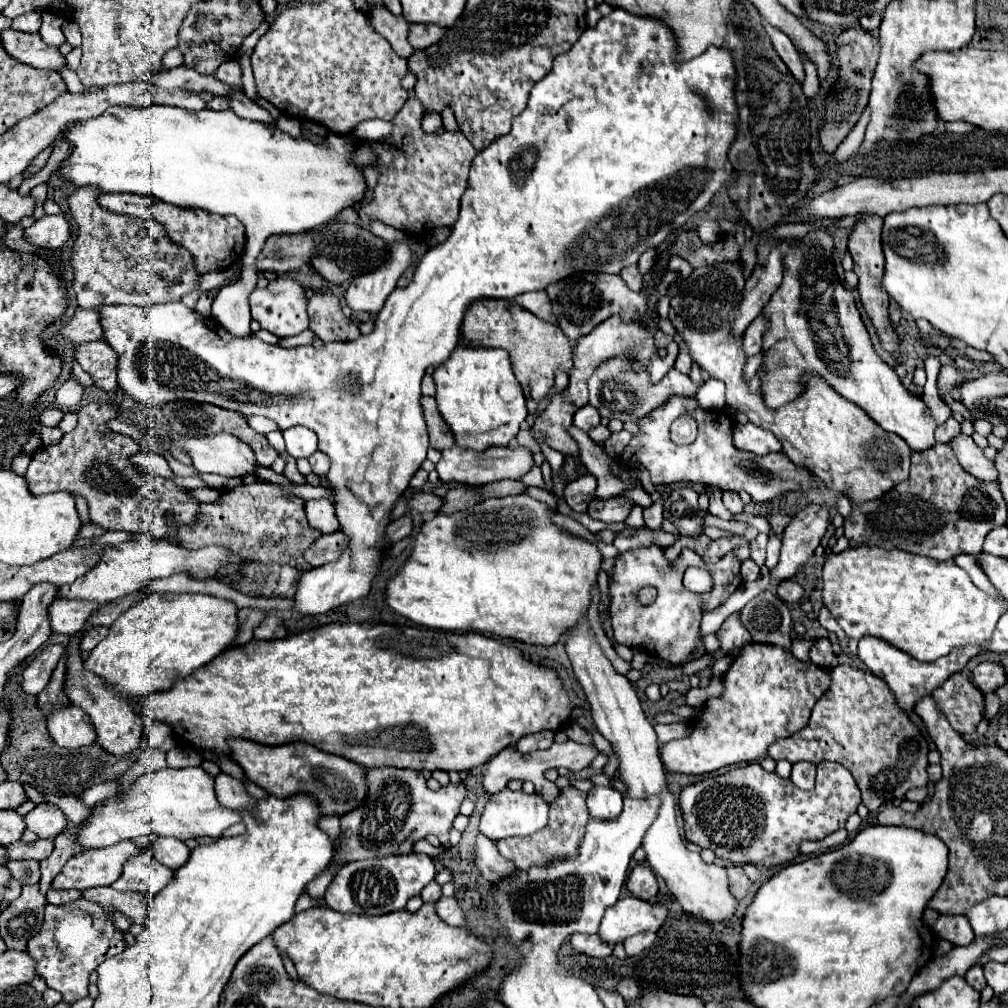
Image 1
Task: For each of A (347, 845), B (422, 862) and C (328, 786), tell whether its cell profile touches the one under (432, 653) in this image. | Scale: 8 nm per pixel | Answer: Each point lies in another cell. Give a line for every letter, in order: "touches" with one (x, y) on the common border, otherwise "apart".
A: touches (394, 766)
B: apart
C: touches (294, 742)

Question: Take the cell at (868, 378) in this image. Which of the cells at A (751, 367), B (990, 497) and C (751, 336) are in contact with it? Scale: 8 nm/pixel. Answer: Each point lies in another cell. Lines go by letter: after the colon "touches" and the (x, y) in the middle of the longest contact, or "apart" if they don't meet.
A: touches (763, 359)
B: touches (924, 450)
C: touches (765, 331)

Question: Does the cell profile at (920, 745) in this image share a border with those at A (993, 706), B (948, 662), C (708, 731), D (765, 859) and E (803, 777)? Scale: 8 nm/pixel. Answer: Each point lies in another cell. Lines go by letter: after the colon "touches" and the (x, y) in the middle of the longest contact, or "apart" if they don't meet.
A: apart
B: touches (887, 686)
C: touches (809, 715)
D: touches (848, 771)
E: touches (804, 761)

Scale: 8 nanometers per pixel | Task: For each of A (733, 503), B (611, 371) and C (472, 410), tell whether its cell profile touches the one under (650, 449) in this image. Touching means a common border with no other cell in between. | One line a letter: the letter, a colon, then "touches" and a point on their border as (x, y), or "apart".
A: touches (731, 491)
B: touches (663, 403)
C: apart

